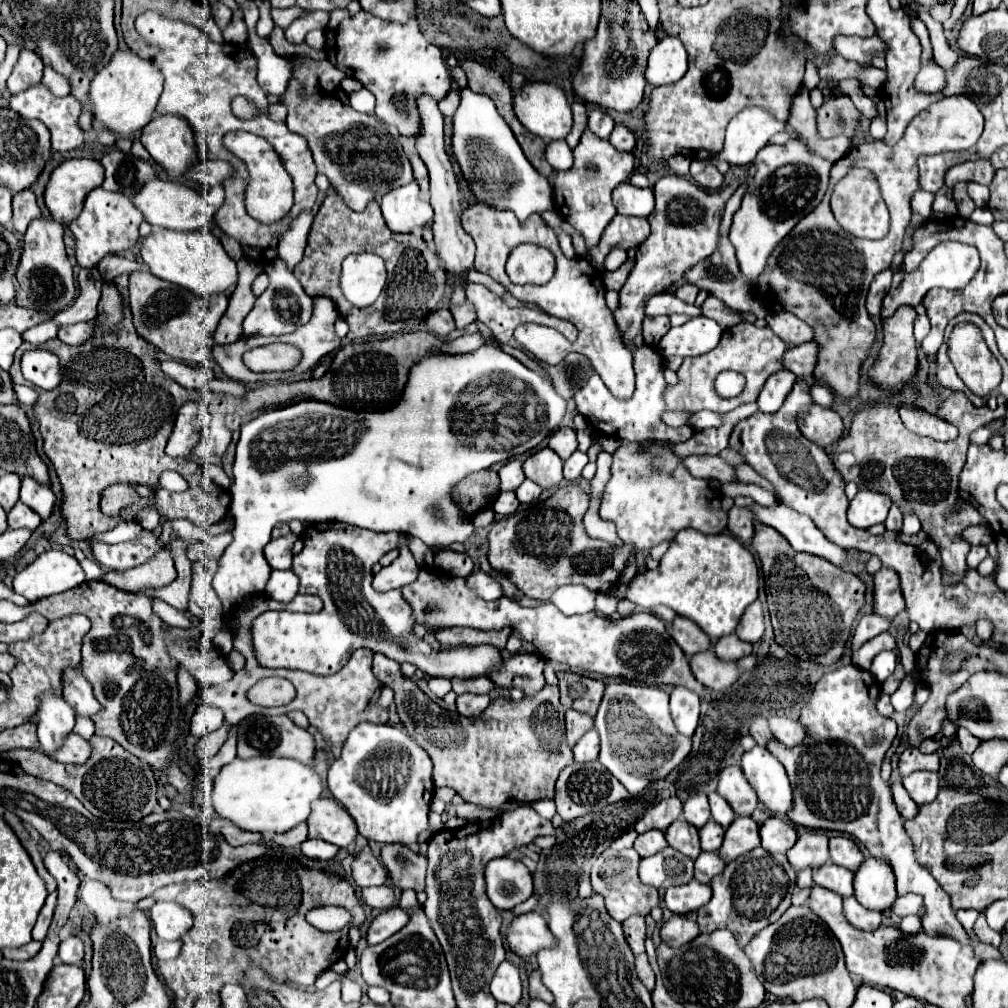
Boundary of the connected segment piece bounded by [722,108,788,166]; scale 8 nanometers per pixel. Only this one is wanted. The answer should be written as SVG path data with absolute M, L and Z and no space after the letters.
M746 108L738 116L734 116L726 130L724 158L732 166L750 164L758 150L764 148L776 132L784 132L788 126L772 118L770 112L762 108Z

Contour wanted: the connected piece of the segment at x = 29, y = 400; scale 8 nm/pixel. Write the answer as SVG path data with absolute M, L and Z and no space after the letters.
M16 386L16 394L18 394L18 404L20 406L34 406L38 392L30 386Z

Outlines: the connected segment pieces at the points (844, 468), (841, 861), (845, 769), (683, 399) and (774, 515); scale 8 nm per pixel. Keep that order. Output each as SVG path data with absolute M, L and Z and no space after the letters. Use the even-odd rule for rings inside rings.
M952 392L942 404L938 410L932 410L936 416L944 418L944 420L950 420L954 422L954 426L960 430L958 438L954 442L942 442L942 444L898 444L894 442L894 418L898 418L898 412L894 410L894 404L870 404L866 408L862 408L854 420L852 420L852 428L848 432L848 436L840 438L838 444L836 444L836 450L834 450L834 466L836 470L842 474L844 482L856 482L858 488L868 488L868 490L876 490L876 492L882 492L886 496L890 496L890 500L902 510L902 514L914 514L920 522L922 522L922 528L928 532L930 540L938 546L940 554L942 554L942 562L944 562L944 572L942 572L942 582L946 586L952 586L952 584L958 584L966 572L968 572L968 566L966 566L966 556L968 556L968 550L970 546L966 542L962 542L958 538L960 530L964 526L972 525L986 525L987 521L978 514L976 508L972 508L968 502L964 502L962 508L958 508L956 512L952 512L956 508L956 502L960 500L958 496L958 476L964 468L964 462L966 462L966 450L968 450L968 436L970 432L974 432L976 428L1000 418L998 412L990 410L988 406L982 406L982 408L976 408L962 392Z
M844 836L830 838L830 858L834 864L844 866L852 872L856 872L860 868L860 864L864 862L864 854L856 846L856 842L850 838L844 838Z
M854 664L826 672L814 684L810 702L802 708L802 724L808 728L806 740L796 748L784 748L778 742L768 746L786 768L794 790L794 808L788 812L788 818L810 830L838 830L860 840L872 856L890 862L898 894L912 892L924 896L926 912L922 914L922 928L926 934L940 932L948 938L956 938L960 944L972 946L980 962L1000 960L1002 954L998 948L970 938L958 922L948 894L914 858L914 844L904 832L904 820L896 810L892 790L880 778L884 754L896 736L896 722L878 714L878 696L880 684L870 672Z
M740 322L734 328L724 330L720 344L710 350L708 354L696 356L696 358L684 358L678 374L678 384L668 386L664 392L666 408L668 410L680 410L680 412L698 412L698 410L712 410L712 412L730 412L740 404L756 402L766 378L782 368L782 354L786 352L786 342L778 338L768 326L756 328L750 322ZM734 370L746 376L746 386L738 398L720 398L718 394L710 394L714 390L714 380L720 372Z
M778 502L768 508L754 504L750 510L758 522L776 528L794 550L822 556L836 566L844 566L850 562L850 552L828 540L824 532L808 516L788 508L786 504Z

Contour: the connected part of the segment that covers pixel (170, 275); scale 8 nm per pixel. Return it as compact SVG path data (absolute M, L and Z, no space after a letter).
M156 228L144 242L142 242L142 260L150 268L150 272L166 282L184 286L186 290L210 298L212 294L228 292L234 288L238 280L236 262L226 254L222 244L206 232L174 232L166 228Z

